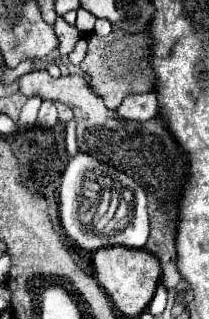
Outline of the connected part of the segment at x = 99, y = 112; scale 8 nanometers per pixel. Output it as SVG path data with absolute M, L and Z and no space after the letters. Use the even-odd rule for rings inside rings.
M37 69L19 79L19 89L27 97L41 95L42 100L53 99L69 105L77 119L79 151L89 153L103 163L111 163L117 171L129 173L129 177L133 177L147 191L151 235L145 249L159 259L161 281L167 285L167 289L175 287L181 281L181 273L177 271L175 235L179 221L179 201L183 197L185 181L189 177L189 165L185 153L181 151L181 145L171 135L167 123L163 119L149 119L147 123L139 123L117 117L117 111L107 109L101 97L97 97L97 93L89 89L89 83L79 75L65 75L53 79L45 69Z

